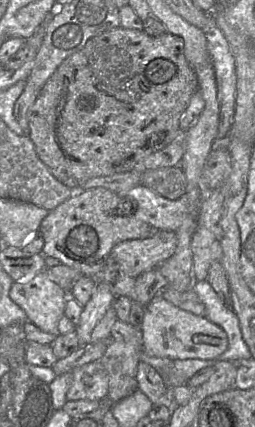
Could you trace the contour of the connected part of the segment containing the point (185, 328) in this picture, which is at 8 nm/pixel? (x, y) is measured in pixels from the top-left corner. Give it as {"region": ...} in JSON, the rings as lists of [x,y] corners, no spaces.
{"region":[[[160,295],[154,296],[144,306],[140,333],[145,354],[171,360],[200,359],[216,362],[228,348],[227,334],[222,328],[205,317],[174,306]]]}

